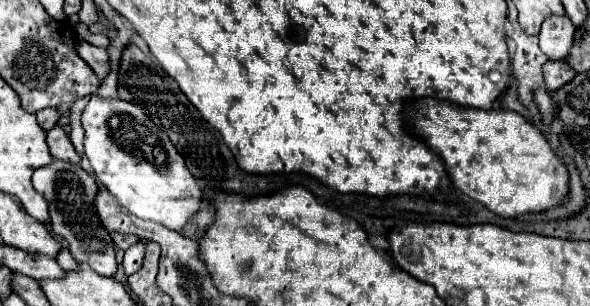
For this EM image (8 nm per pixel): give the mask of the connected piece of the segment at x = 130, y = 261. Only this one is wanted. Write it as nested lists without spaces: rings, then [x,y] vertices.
[[[137,242],[137,244],[133,244],[131,248],[125,250],[125,258],[123,258],[125,274],[131,276],[133,272],[137,272],[139,266],[141,266],[141,260],[143,260],[143,244]]]

